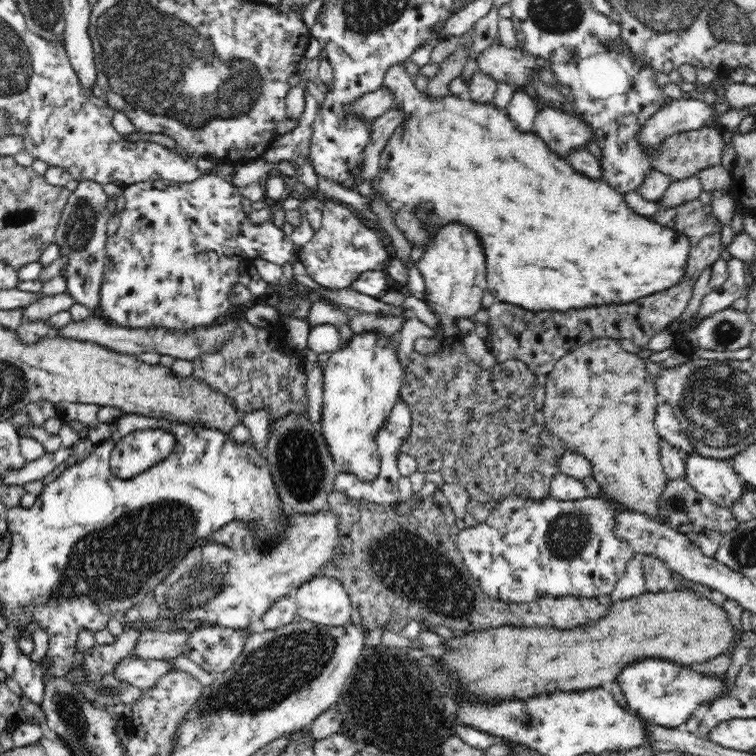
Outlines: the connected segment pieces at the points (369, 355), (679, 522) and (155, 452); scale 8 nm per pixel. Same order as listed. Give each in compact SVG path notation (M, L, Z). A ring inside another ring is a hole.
M376 330L354 333L346 344L330 354L323 371L323 421L320 425L323 429L322 435L326 437L332 458L343 463L344 472L352 472L366 483L378 479L381 458L375 440L378 431L397 406L398 400L401 400L401 391L405 382L405 364L399 356L399 344L397 335L388 336Z
M668 478L667 485L664 486L664 492L660 496L660 502L657 503L657 518L677 530L679 533L689 532L699 533L704 529L718 531L719 534L732 530L738 522L729 513L728 507L718 506L712 503L706 496L695 492L685 478Z
M168 430L132 432L123 436L111 448L111 473L122 479L134 478L168 458L174 448L176 435Z

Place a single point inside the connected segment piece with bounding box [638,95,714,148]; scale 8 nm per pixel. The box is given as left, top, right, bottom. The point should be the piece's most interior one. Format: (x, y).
(680, 115)

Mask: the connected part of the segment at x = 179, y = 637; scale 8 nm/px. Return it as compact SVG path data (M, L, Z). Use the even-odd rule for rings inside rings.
M144 627L132 655L147 659L174 658L180 656L190 636L188 630L178 627L173 632L153 631Z

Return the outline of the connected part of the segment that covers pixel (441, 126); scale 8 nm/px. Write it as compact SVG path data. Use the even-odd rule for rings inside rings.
M404 61L391 64L390 68L386 69L383 84L394 91L394 97L396 97L394 104L400 105L408 113L408 120L396 128L392 138L388 140L380 158L379 175L372 179L372 187L374 187L374 192L380 193L390 203L393 212L392 220L410 244L417 244L425 248L430 241L427 234L419 228L419 220L413 215L416 205L424 205L426 209L434 209L438 213L438 228L452 220L470 224L470 228L474 228L478 232L478 236L484 244L484 250L486 250L487 290L504 303L532 312L568 312L568 310L582 310L582 308L594 308L594 306L632 304L640 298L670 290L684 280L690 254L690 239L684 233L632 210L624 199L624 195L612 188L609 183L600 177L590 177L578 172L565 158L561 158L556 152L550 150L534 132L520 132L505 110L498 109L494 104L482 104L450 94L444 98L425 96L414 86L414 79L406 71Z

